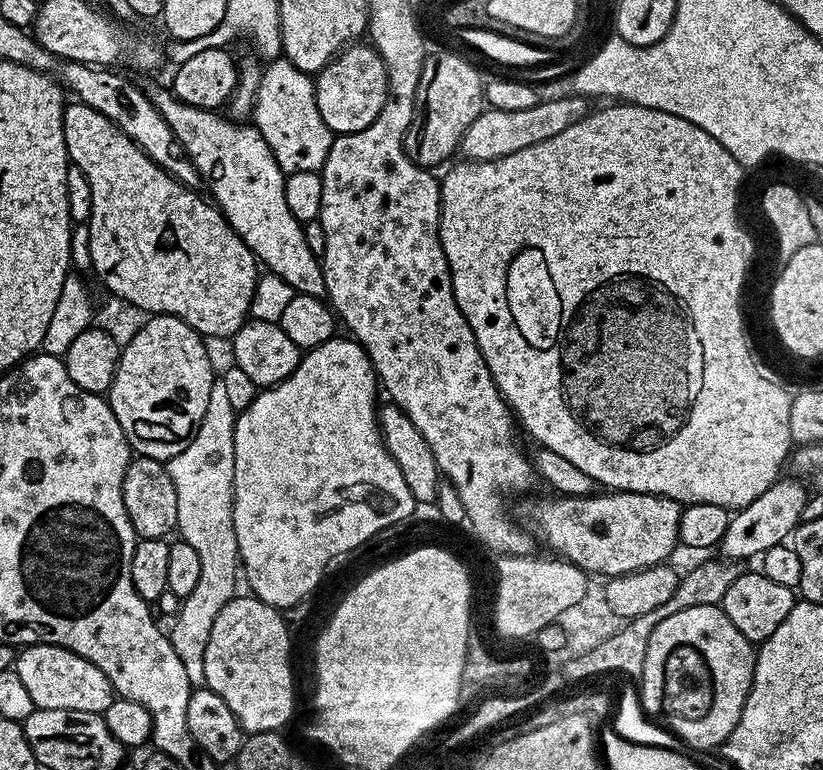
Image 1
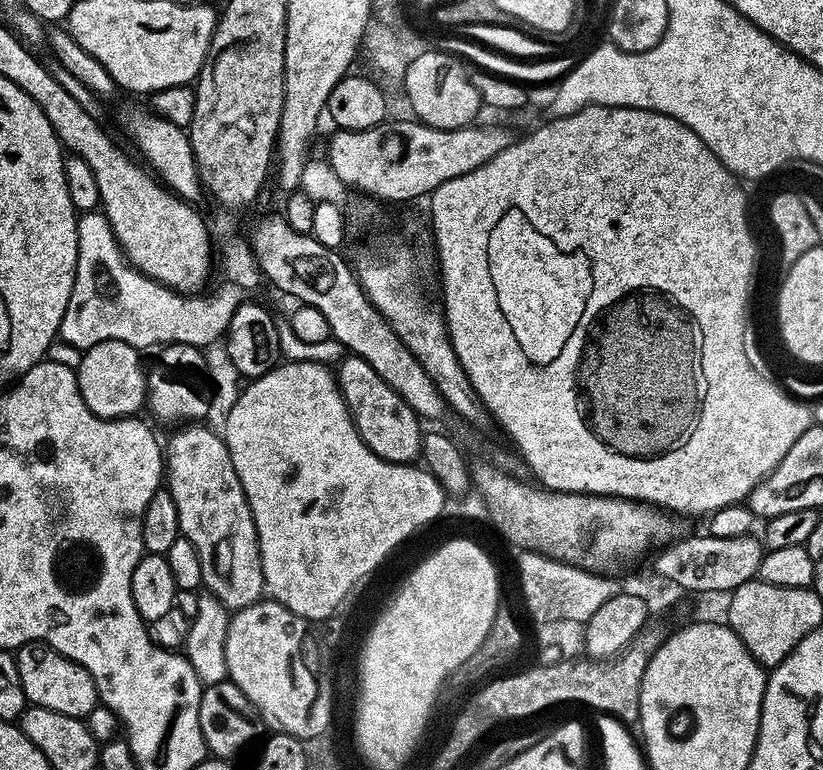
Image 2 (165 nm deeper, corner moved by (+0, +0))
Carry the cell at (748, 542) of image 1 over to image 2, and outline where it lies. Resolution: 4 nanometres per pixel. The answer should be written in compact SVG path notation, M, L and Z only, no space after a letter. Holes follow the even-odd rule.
M707 534L685 535L661 547L655 553L657 556L654 572L675 581L688 594L692 592L730 594L747 580L757 579L766 548L757 537L756 540L754 537L752 534L738 538L718 538Z

